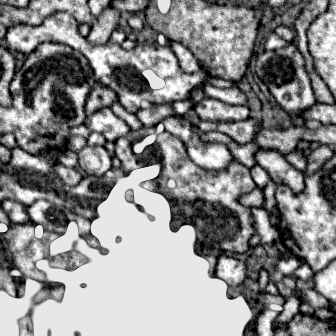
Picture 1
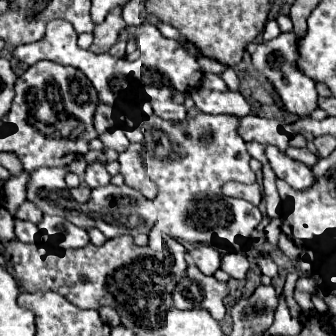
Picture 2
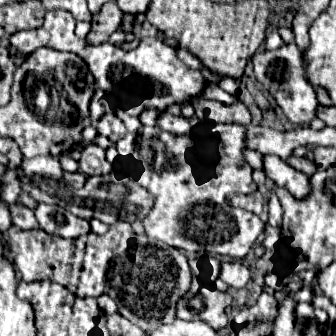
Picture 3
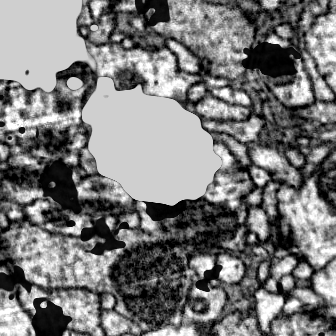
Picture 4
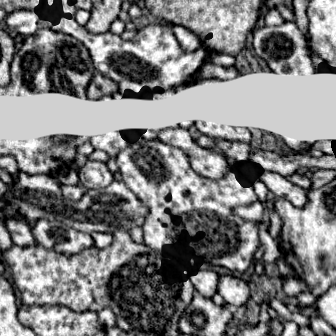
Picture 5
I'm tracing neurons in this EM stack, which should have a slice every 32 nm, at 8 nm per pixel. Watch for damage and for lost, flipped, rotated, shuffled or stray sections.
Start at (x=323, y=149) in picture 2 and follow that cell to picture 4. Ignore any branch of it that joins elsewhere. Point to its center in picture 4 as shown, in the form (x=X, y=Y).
(x=318, y=156)

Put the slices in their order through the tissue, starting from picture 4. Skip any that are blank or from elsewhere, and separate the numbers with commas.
4, 1, 5, 3, 2

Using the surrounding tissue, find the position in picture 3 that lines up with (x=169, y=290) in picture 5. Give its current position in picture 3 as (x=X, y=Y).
(x=168, y=278)

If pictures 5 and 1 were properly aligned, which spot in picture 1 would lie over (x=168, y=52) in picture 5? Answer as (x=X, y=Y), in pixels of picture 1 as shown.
(x=169, y=69)

